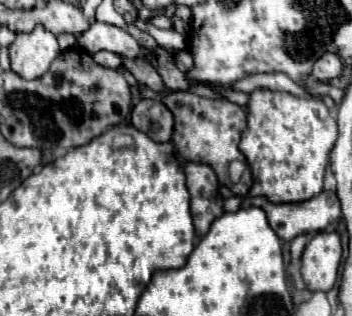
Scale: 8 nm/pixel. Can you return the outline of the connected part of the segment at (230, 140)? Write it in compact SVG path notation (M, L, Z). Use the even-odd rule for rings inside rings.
M169 92L163 102L167 104L167 108L175 114L175 132L171 142L175 144L181 160L185 162L205 162L209 164L219 178L223 178L221 182L229 188L235 190L237 188L249 188L253 184L251 178L241 178L237 184L233 184L229 180L229 164L231 160L243 160L243 154L239 152L239 140L241 140L241 132L247 126L247 114L241 106L229 102L229 100L207 100L189 92ZM217 160L225 160L225 162L217 162Z

